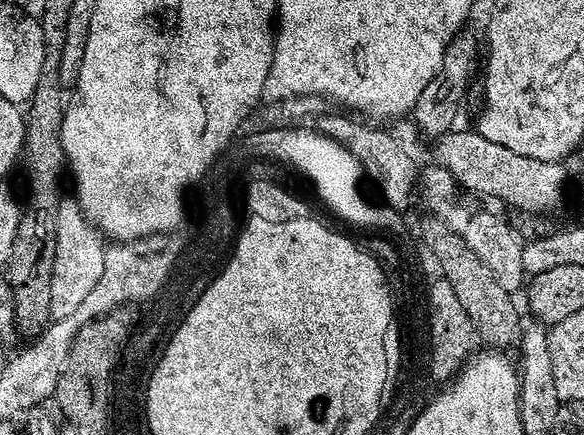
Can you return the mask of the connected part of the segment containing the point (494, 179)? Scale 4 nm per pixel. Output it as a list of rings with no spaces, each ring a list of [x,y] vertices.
[[[451,129],[445,135],[437,136],[434,147],[433,162],[439,167],[448,169],[452,177],[460,184],[463,192],[474,195],[487,195],[490,199],[503,199],[510,207],[519,207],[522,211],[554,211],[562,203],[566,195],[566,163],[559,161],[536,161],[536,157],[524,157],[520,153],[512,153],[504,145],[496,145],[496,141],[488,141],[476,129],[458,131]]]

